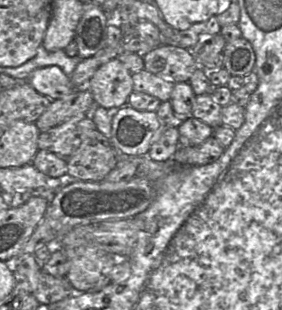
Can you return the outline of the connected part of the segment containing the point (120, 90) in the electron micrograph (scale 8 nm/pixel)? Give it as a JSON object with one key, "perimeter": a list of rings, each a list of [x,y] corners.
{"perimeter":[[[119,59],[101,65],[87,83],[95,105],[121,108],[127,105],[133,92],[132,74]]]}

